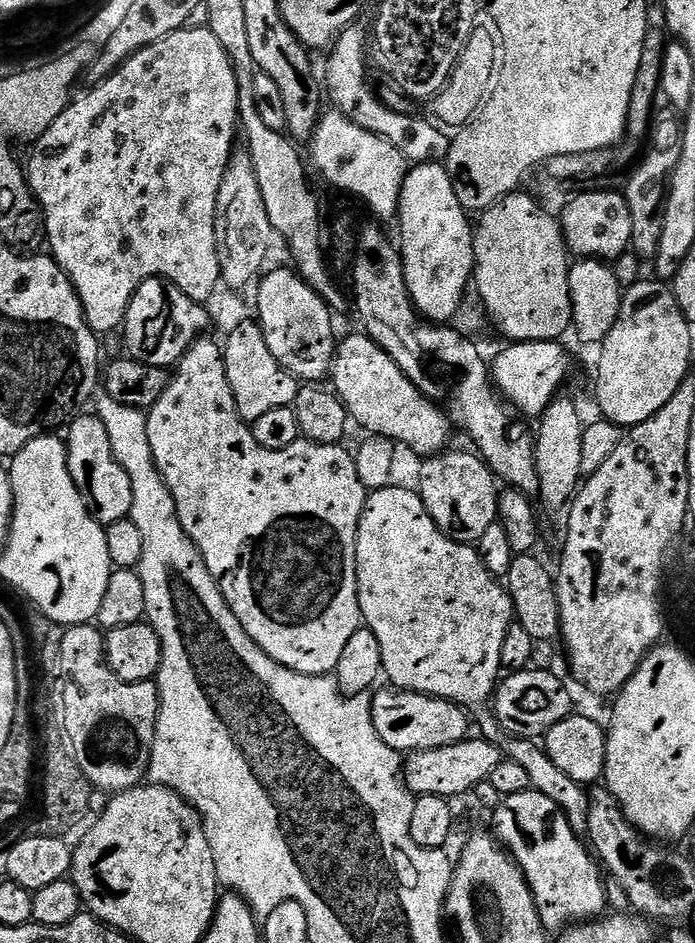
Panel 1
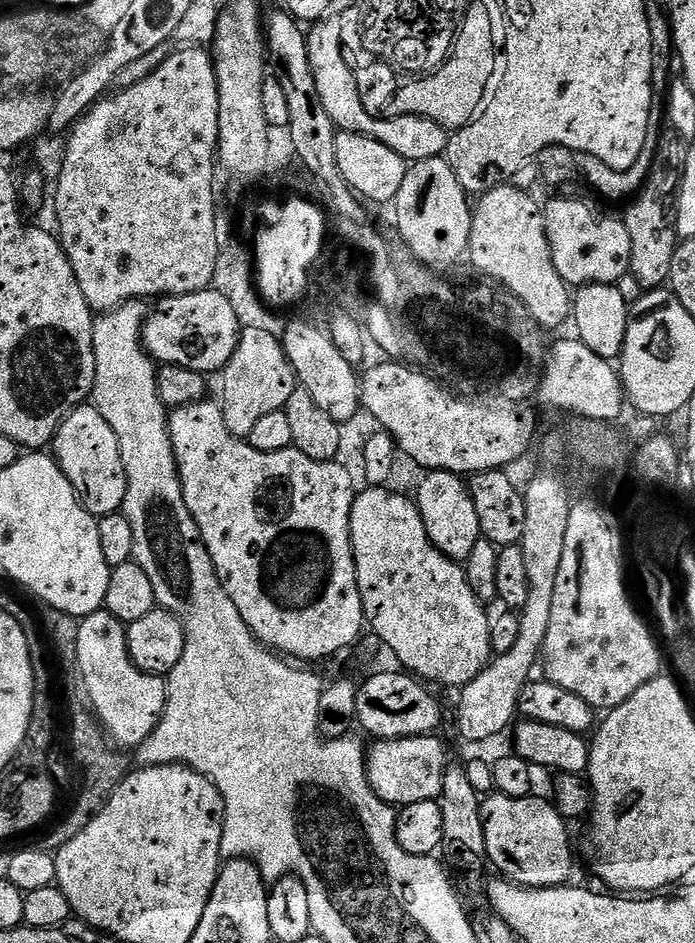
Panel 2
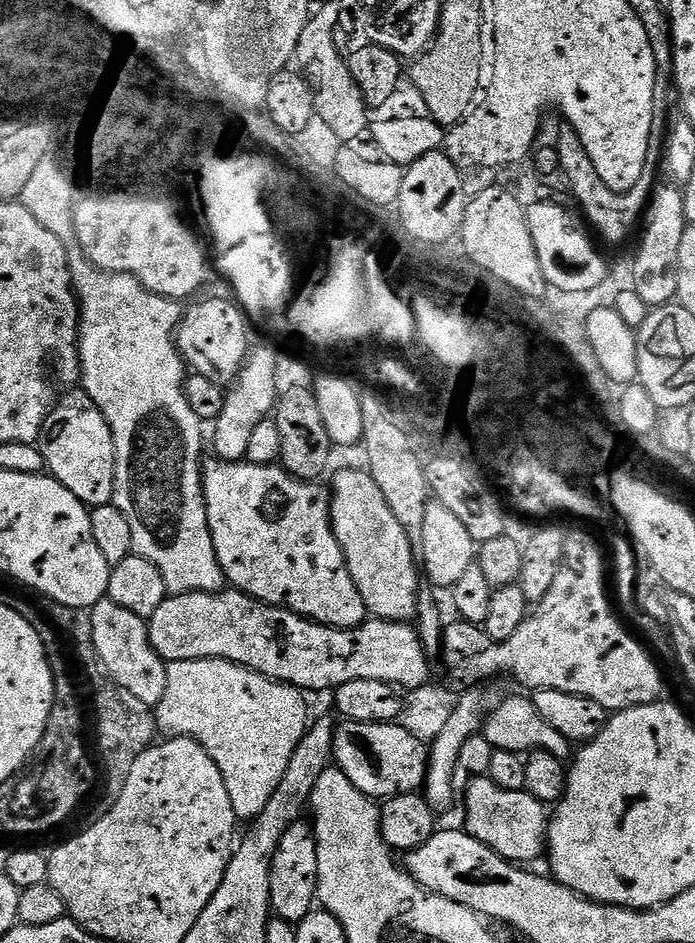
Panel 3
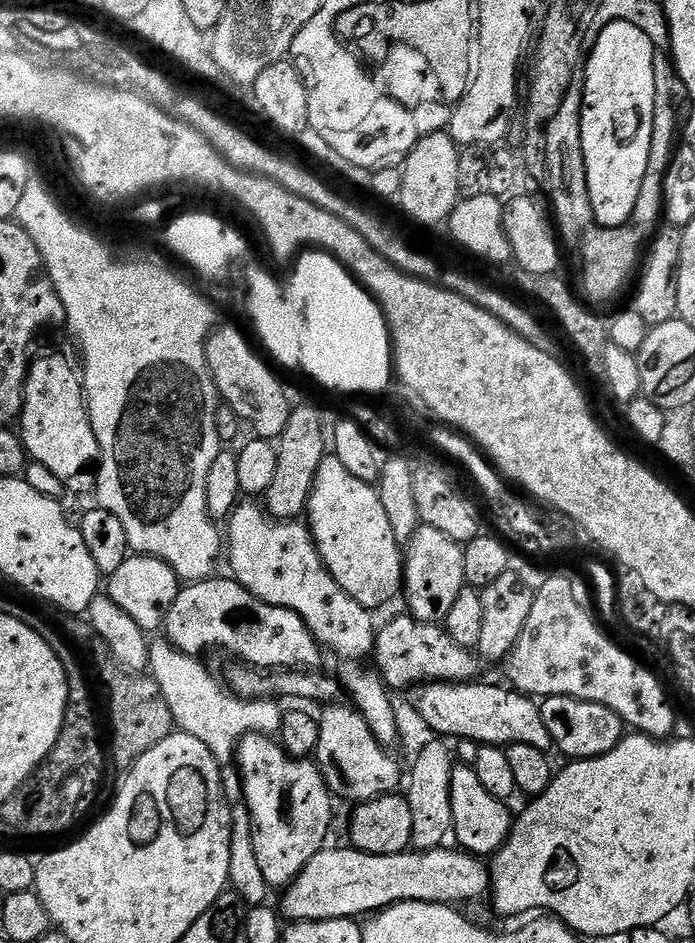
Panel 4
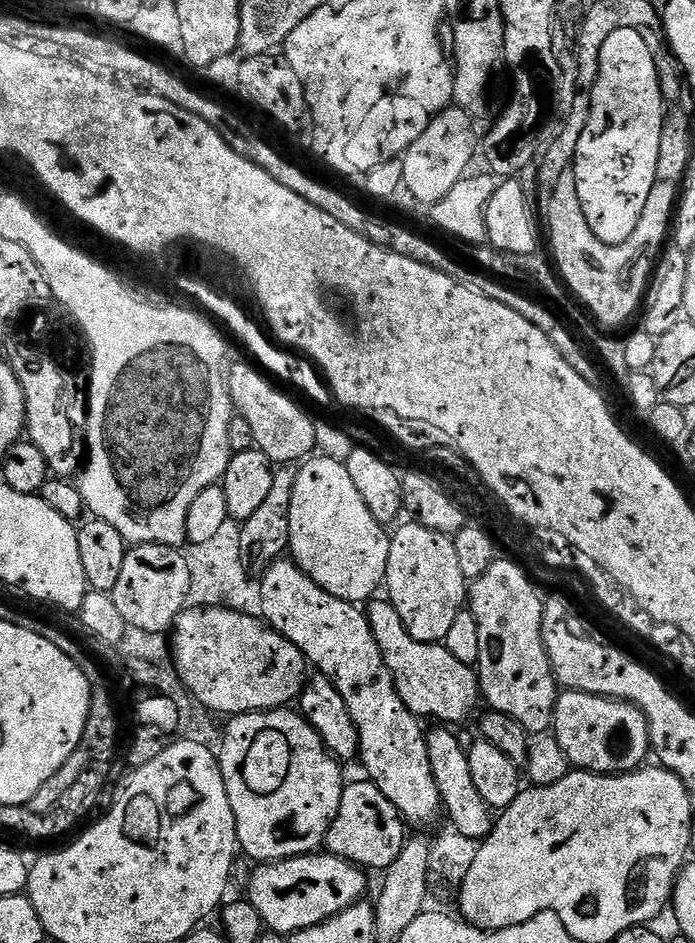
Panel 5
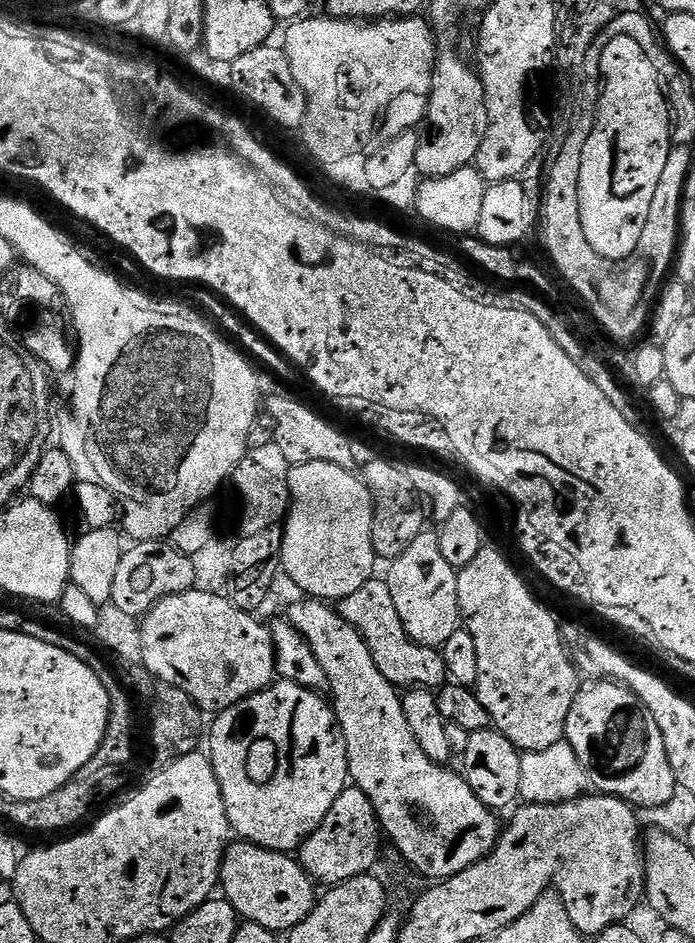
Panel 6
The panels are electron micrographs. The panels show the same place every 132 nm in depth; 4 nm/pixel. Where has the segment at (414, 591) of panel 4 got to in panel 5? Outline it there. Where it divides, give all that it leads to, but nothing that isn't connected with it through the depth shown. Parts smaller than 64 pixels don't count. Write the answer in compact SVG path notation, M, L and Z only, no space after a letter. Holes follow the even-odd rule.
M407 522L388 541L388 561L383 587L388 588L386 599L398 610L402 626L423 644L443 642L454 626L454 618L466 604L466 581L462 566L458 566L458 554L454 554L452 537L426 530L426 526Z

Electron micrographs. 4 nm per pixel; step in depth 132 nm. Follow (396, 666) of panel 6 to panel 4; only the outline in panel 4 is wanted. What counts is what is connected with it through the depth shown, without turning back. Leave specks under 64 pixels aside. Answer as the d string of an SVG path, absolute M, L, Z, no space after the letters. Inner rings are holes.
M428 682L419 689L420 697L414 700L422 718L426 720L435 735L440 738L473 739L481 746L509 746L525 743L543 750L553 747L550 730L546 730L546 722L542 722L540 704L533 697L511 687L499 688L496 684L476 684L477 682Z

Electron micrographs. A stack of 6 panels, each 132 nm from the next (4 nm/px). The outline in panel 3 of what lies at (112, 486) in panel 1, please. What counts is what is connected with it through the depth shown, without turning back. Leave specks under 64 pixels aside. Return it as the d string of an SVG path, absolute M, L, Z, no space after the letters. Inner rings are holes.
M83 391L65 395L48 413L40 428L38 447L47 475L54 477L56 483L61 484L75 500L89 509L111 504L114 482L112 435L104 416Z

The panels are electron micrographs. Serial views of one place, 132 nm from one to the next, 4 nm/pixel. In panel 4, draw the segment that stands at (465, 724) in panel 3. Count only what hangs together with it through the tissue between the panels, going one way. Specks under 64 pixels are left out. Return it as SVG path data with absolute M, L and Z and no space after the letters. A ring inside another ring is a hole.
M435 738L412 761L412 773L407 773L406 799L414 821L411 847L421 852L430 852L445 843L453 835L452 819L454 810L450 800L452 769L454 767L454 748L447 739Z

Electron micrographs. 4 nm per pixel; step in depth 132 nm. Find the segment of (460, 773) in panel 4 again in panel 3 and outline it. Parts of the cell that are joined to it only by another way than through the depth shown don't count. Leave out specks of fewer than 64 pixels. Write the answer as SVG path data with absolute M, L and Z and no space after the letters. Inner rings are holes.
M487 775L473 776L464 788L464 824L469 836L502 859L528 866L546 852L546 808L528 792L502 790ZM545 812L545 816L544 816Z

